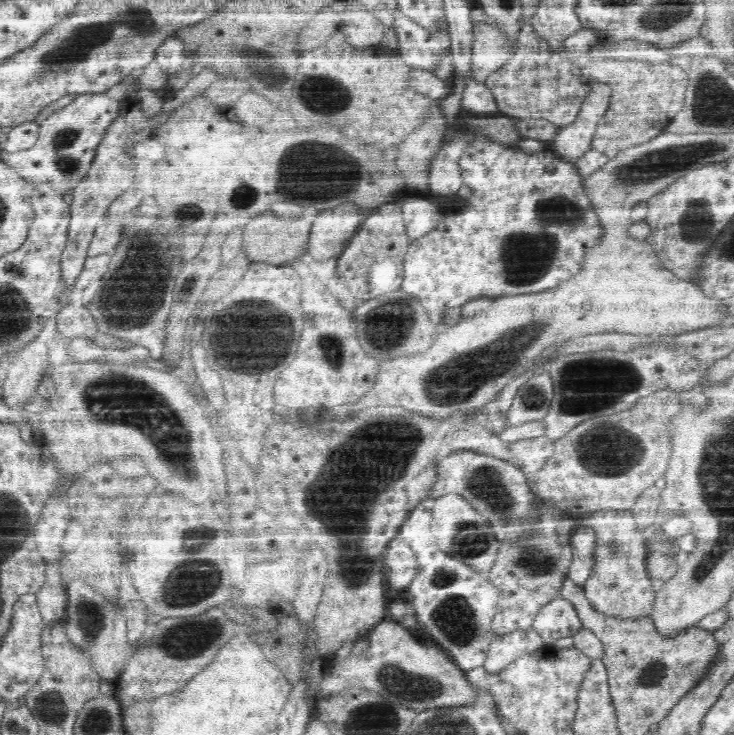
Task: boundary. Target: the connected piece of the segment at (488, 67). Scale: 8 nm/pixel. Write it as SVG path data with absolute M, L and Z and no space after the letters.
M475 25L471 75L480 83L500 70L517 50L516 40L500 31L496 25Z

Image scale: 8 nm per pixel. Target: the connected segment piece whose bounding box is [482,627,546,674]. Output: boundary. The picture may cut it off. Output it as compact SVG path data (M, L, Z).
M533 627L515 630L510 634L495 635L489 644L489 651L482 667L490 674L502 672L520 656L529 655L545 644Z

